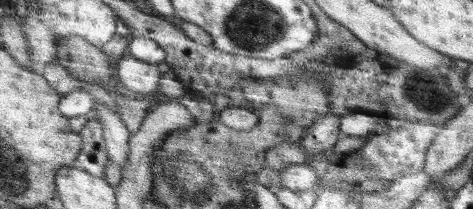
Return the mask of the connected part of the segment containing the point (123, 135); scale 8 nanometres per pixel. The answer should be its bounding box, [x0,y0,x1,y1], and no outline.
[91,102,130,169]

